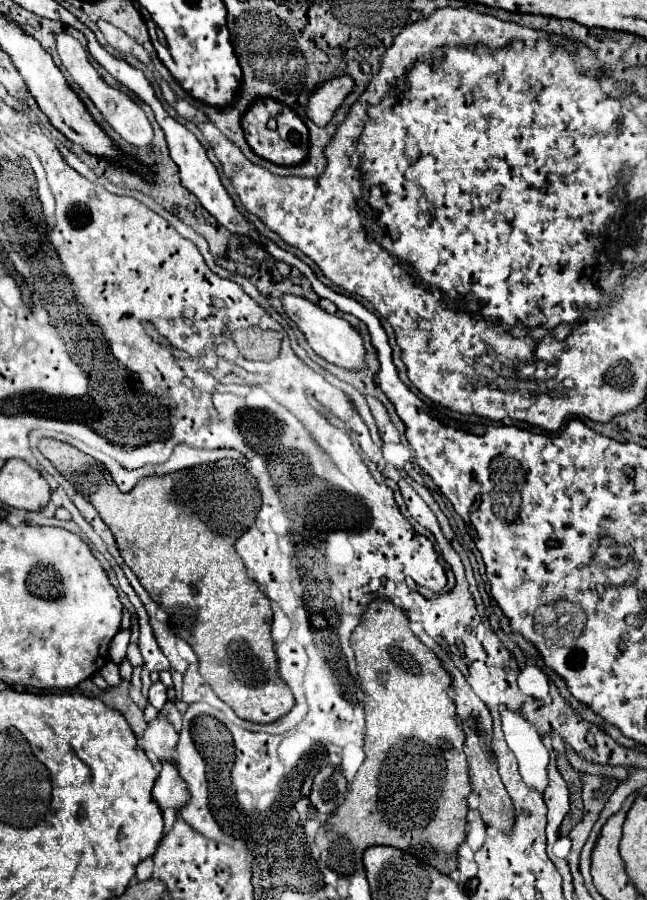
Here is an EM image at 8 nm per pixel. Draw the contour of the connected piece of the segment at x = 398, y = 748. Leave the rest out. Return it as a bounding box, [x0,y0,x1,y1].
[334,598,470,874]

